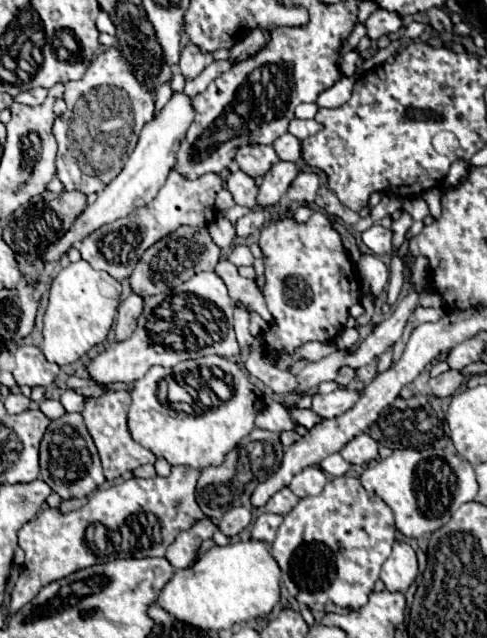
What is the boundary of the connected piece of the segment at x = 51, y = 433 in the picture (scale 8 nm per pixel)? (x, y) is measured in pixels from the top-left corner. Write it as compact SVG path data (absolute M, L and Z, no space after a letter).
M65 414L57 420L51 420L41 440L41 480L45 480L63 500L89 496L105 482L99 454L81 414Z

